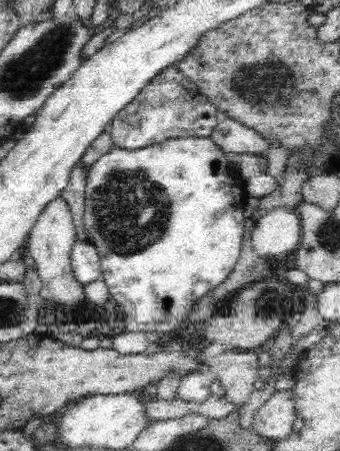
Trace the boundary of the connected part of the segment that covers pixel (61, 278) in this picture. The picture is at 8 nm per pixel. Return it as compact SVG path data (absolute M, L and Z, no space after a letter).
M57 198L38 216L38 220L25 243L28 250L27 254L33 257L41 279L41 290L39 290L39 293L42 299L73 310L89 304L84 285L75 278L70 263L70 254L75 242L76 229L72 224L68 207L61 198Z

